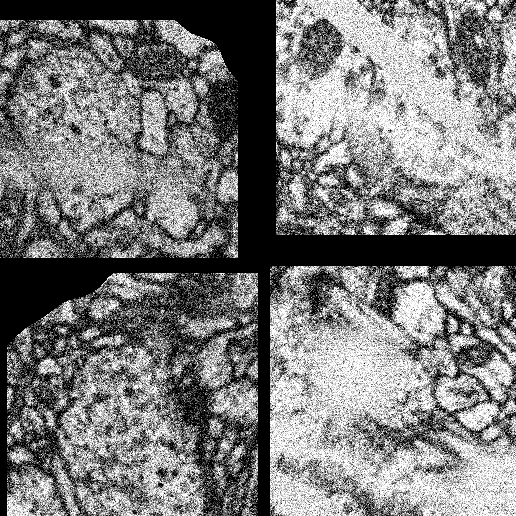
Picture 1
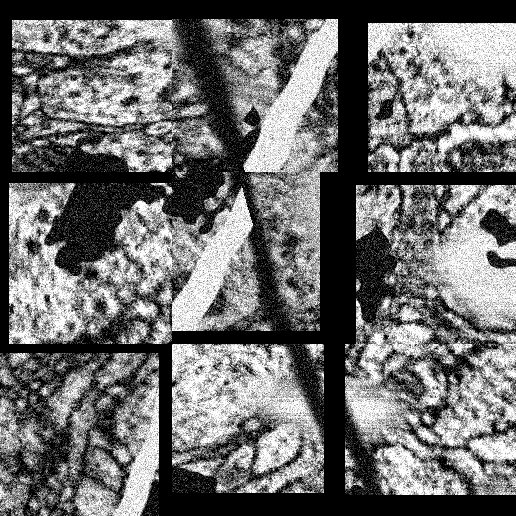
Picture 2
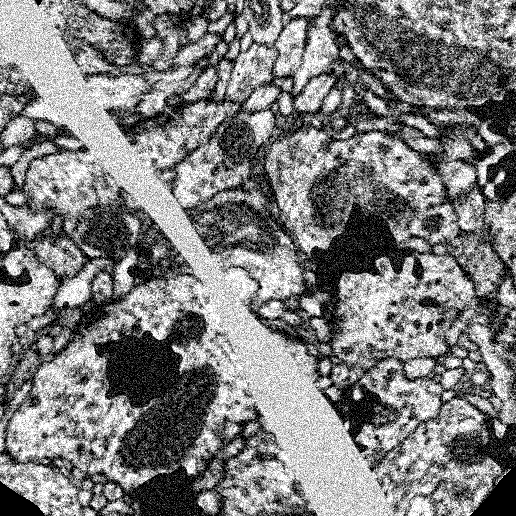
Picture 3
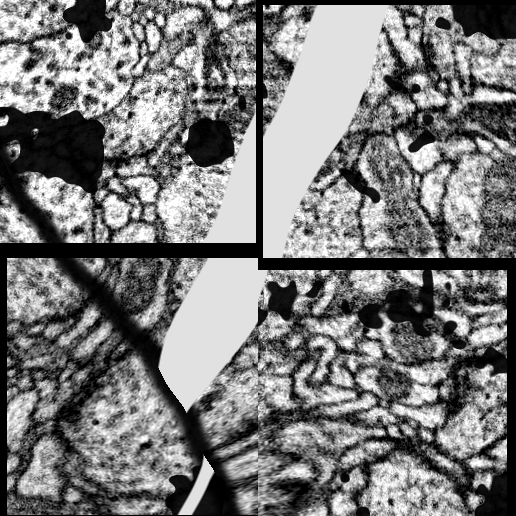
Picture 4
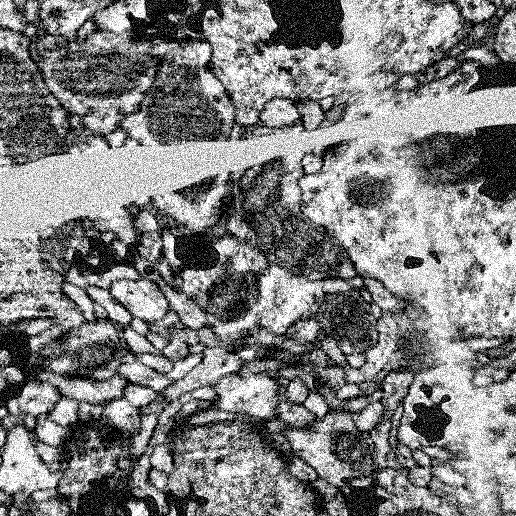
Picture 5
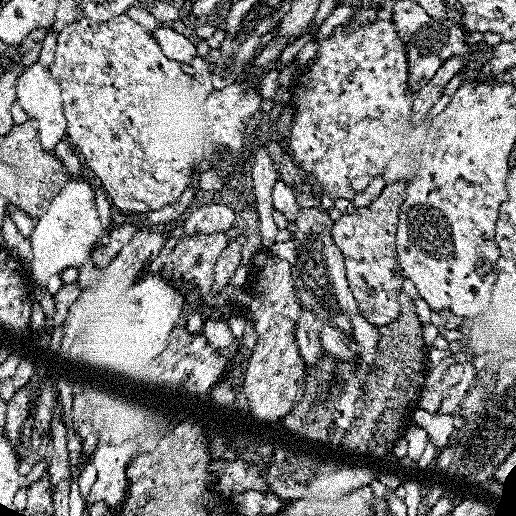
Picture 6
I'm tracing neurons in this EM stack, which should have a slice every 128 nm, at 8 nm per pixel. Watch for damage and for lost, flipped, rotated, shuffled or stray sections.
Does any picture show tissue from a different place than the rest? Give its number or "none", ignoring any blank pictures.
none

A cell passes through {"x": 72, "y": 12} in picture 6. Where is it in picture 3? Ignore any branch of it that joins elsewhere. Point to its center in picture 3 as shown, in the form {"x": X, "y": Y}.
{"x": 21, "y": 128}

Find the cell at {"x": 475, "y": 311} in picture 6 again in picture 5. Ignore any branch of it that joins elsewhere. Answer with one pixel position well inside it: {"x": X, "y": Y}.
{"x": 377, "y": 26}

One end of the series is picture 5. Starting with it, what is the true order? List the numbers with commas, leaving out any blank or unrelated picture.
5, 3, 2, 4, 1, 6

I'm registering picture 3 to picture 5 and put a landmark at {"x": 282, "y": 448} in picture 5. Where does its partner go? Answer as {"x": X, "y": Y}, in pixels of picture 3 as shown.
{"x": 14, "y": 99}

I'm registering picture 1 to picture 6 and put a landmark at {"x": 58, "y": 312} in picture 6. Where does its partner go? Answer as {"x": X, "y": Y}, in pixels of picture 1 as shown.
{"x": 492, "y": 291}

